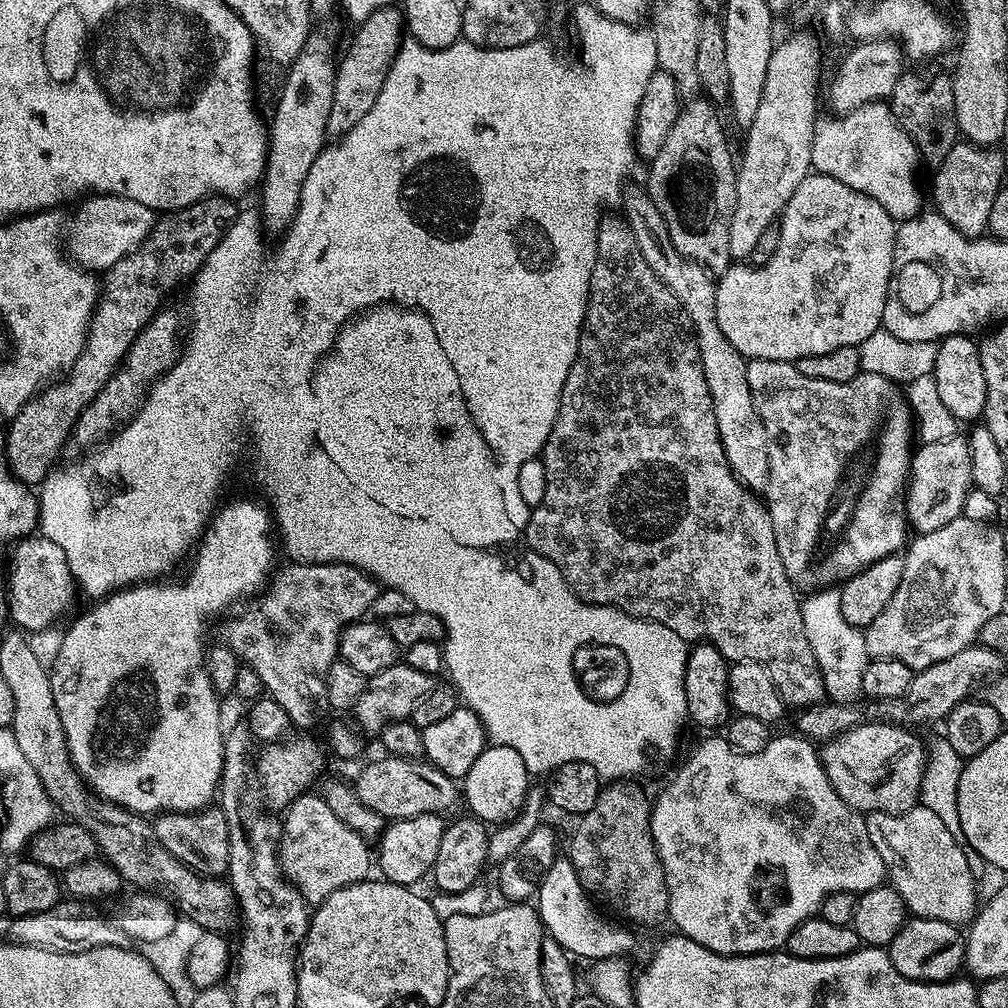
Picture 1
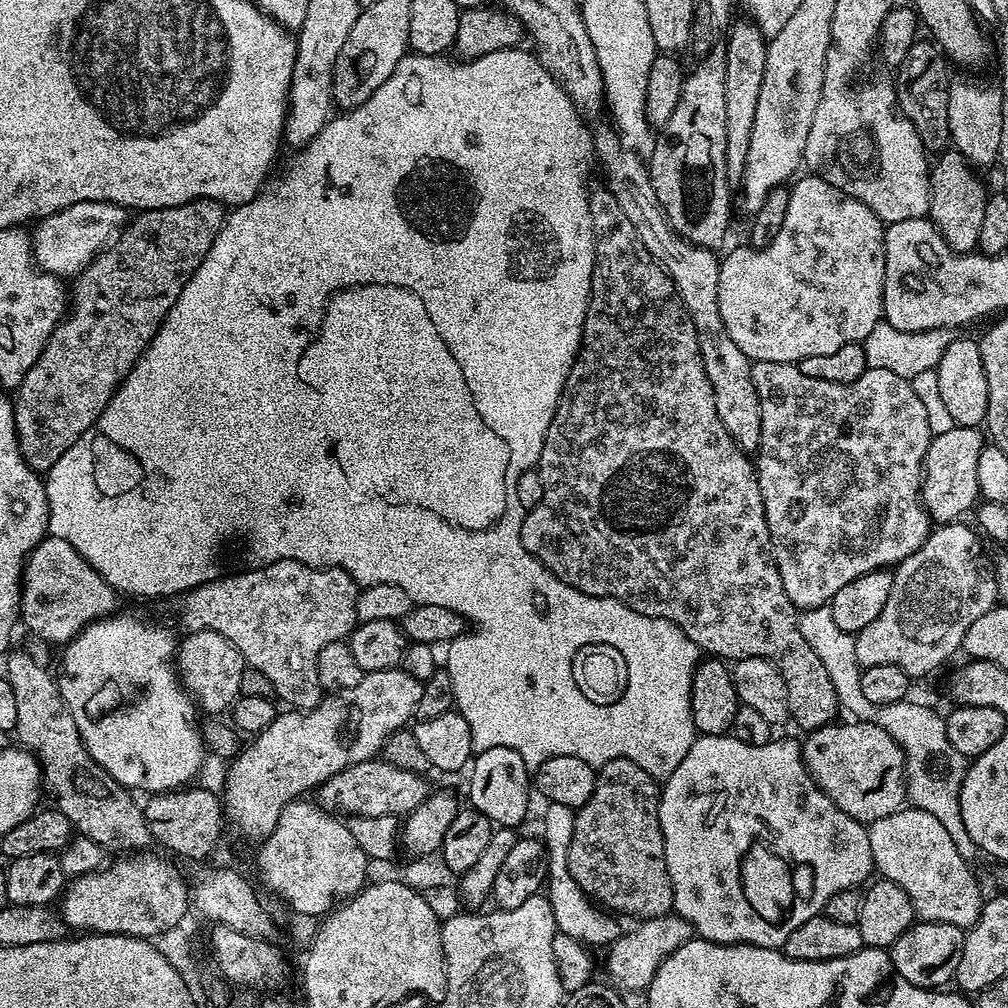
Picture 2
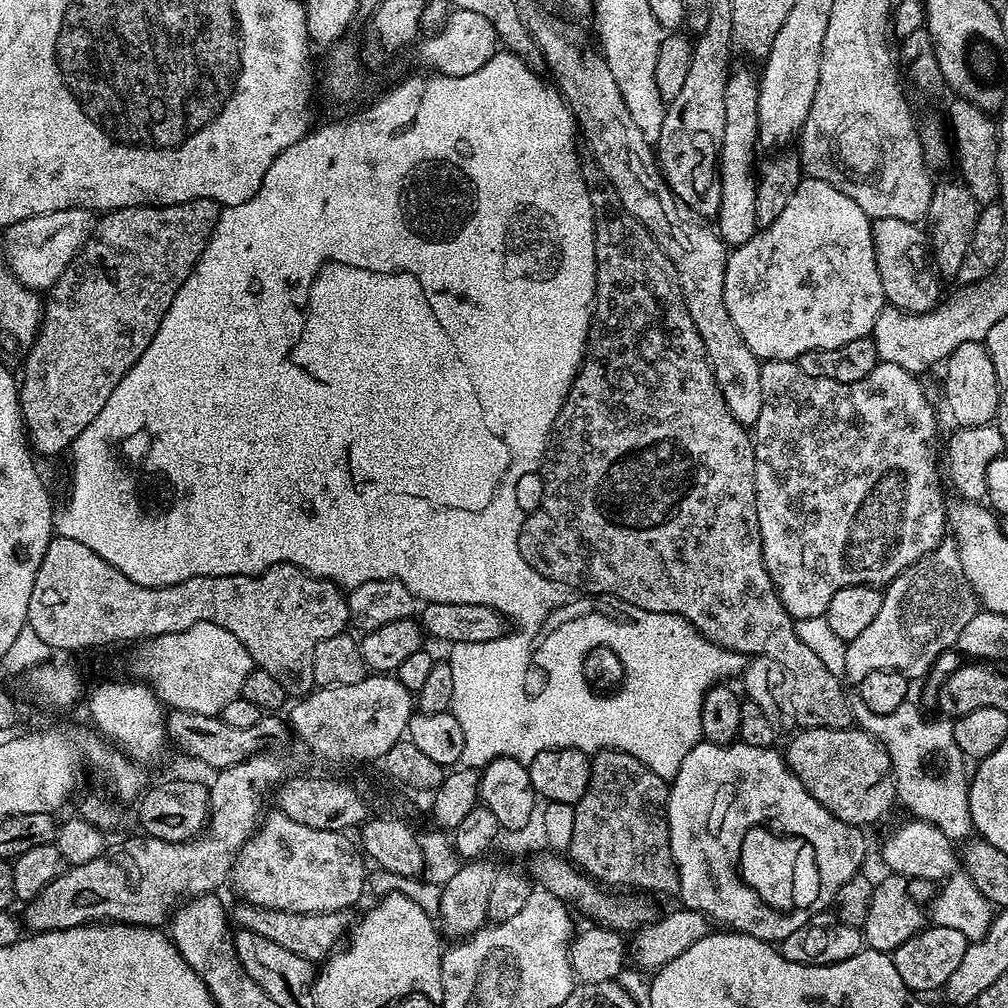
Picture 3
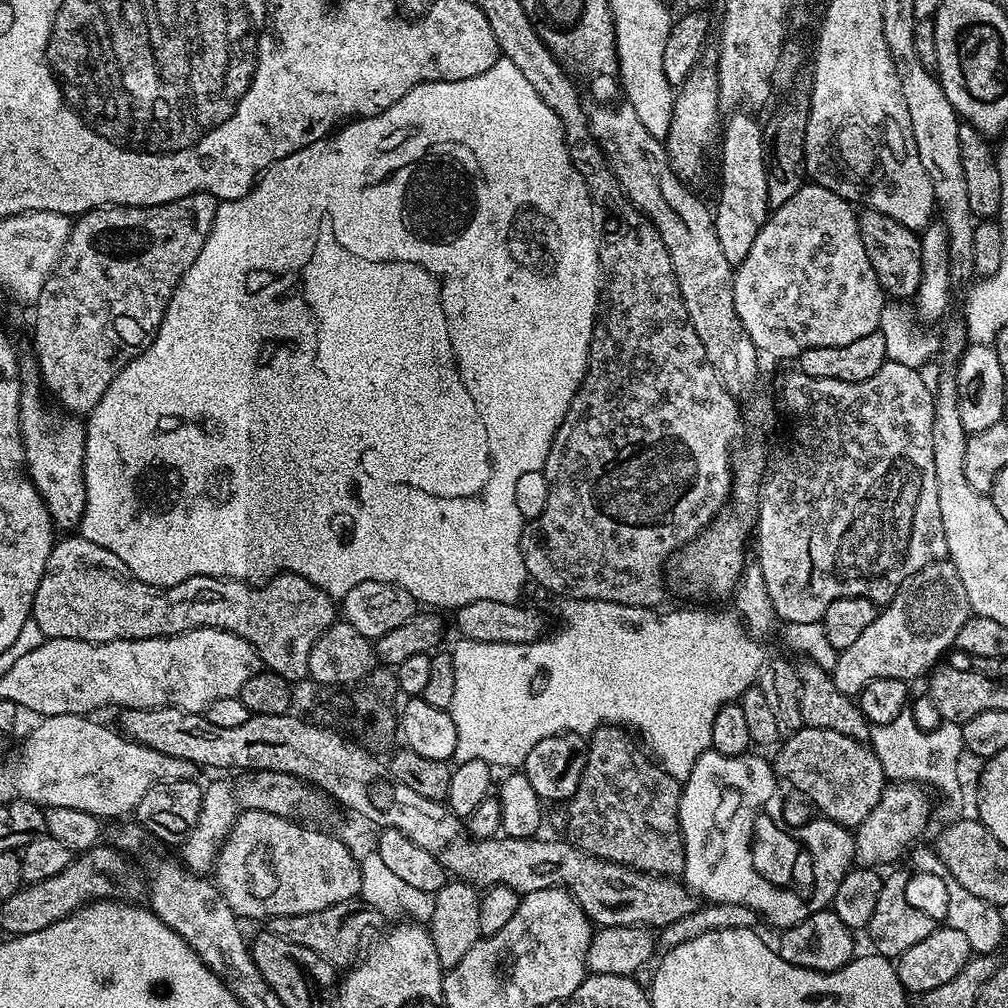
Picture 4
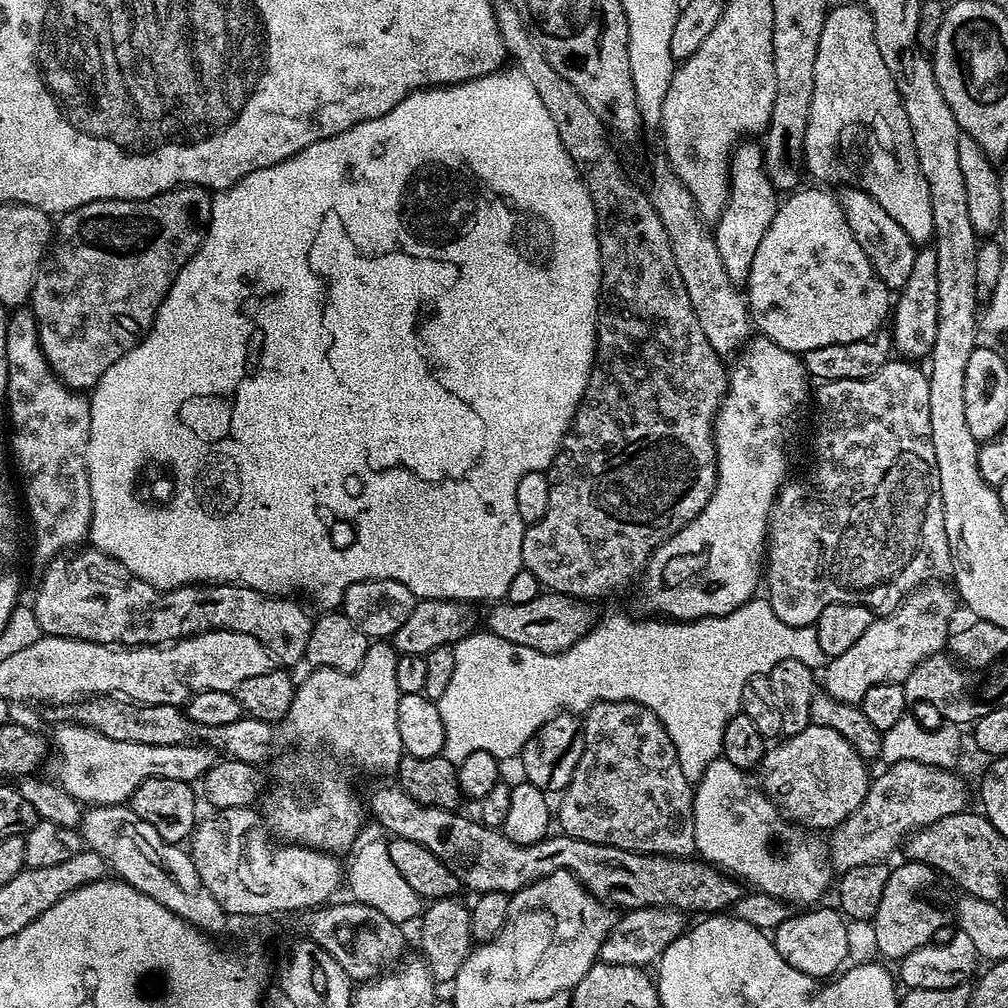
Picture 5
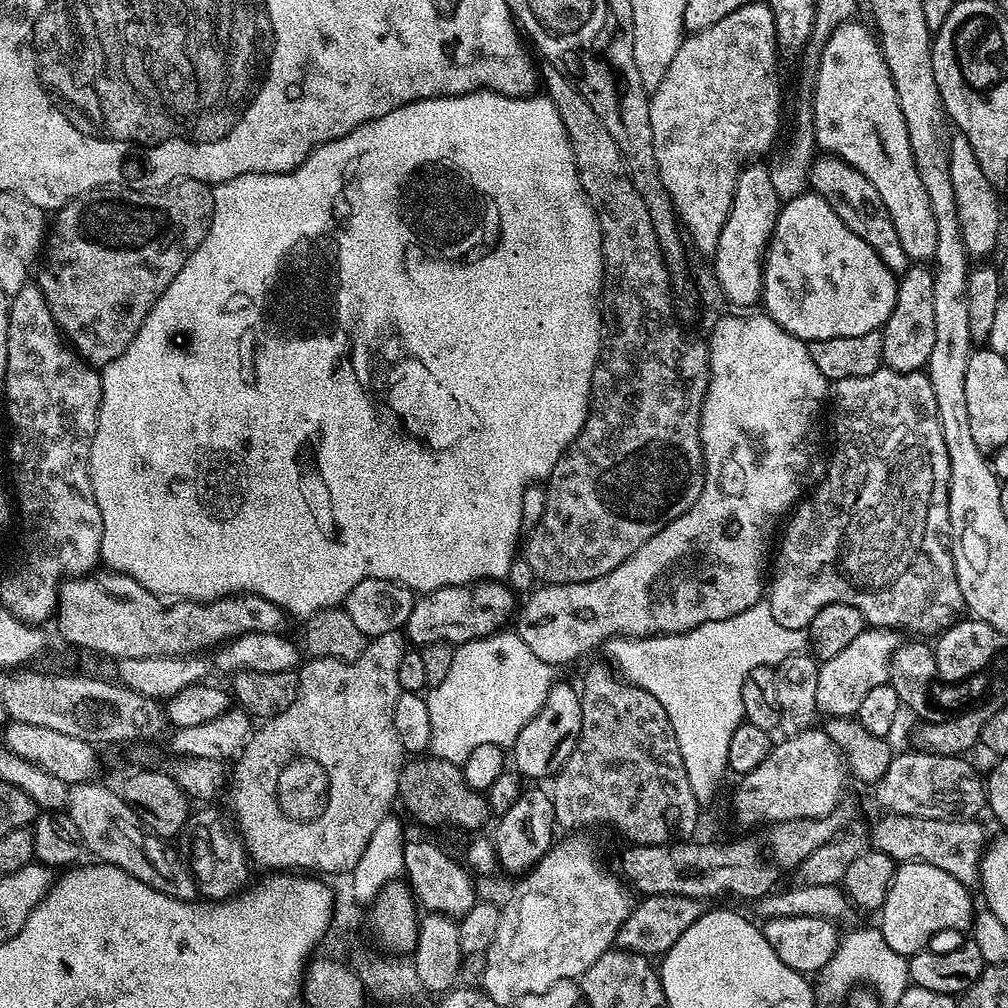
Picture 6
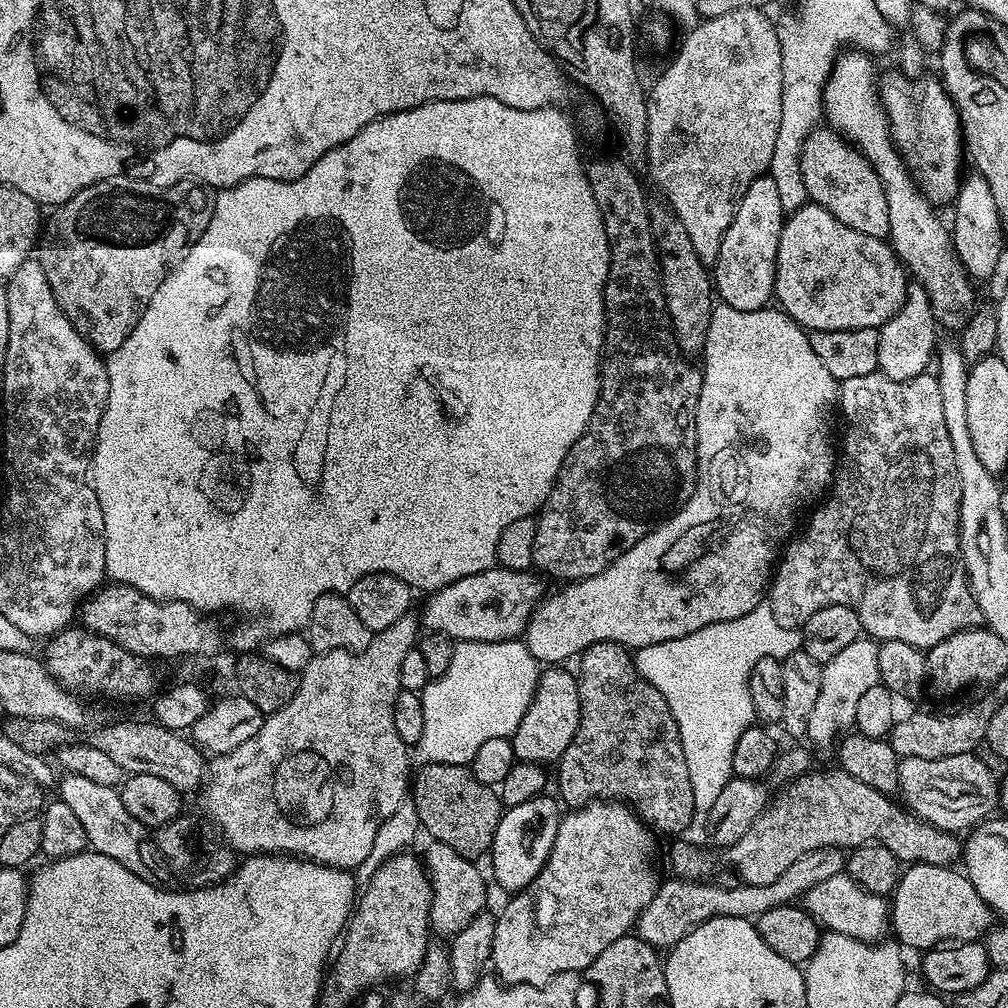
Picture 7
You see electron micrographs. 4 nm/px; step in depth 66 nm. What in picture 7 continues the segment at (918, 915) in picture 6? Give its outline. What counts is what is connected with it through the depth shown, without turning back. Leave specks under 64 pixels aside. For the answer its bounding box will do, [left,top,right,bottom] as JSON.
[890,864,993,950]

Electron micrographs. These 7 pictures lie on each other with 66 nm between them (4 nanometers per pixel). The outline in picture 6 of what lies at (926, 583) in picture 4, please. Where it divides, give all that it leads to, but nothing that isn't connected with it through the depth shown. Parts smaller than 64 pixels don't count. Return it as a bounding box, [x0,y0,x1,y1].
[817,627,902,717]

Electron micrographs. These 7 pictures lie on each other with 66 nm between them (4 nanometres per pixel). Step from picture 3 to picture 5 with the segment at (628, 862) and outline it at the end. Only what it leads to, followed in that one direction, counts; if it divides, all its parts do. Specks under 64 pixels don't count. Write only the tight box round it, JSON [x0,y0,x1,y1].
[559,700,695,858]

